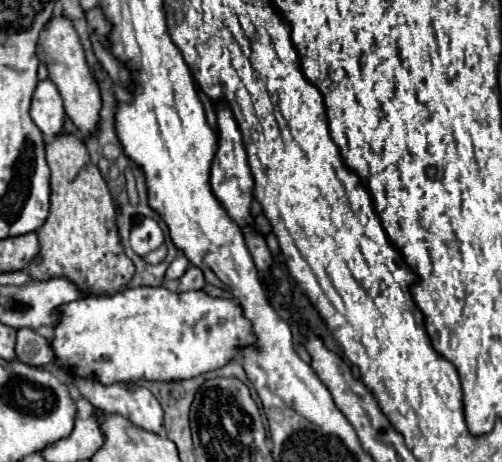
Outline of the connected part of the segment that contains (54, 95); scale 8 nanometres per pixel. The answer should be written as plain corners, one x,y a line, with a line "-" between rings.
39,81
31,101
31,119
45,137
55,137
63,131
65,111
61,95
53,81

